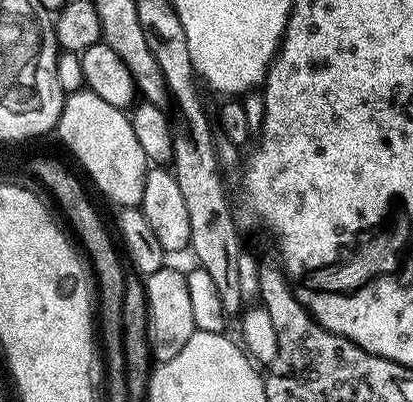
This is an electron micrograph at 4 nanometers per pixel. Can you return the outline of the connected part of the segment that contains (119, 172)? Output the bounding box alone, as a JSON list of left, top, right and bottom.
[57,91,149,207]

